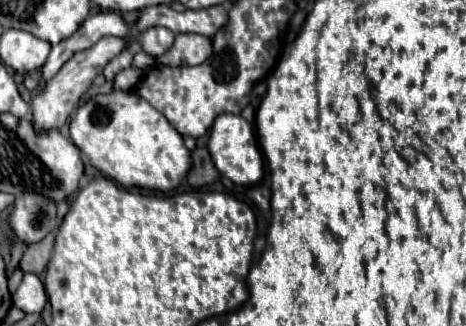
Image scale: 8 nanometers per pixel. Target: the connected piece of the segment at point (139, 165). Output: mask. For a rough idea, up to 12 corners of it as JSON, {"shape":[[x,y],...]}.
{"shape":[[136,93],[80,105],[70,139],[124,187],[172,191],[182,135]]}

